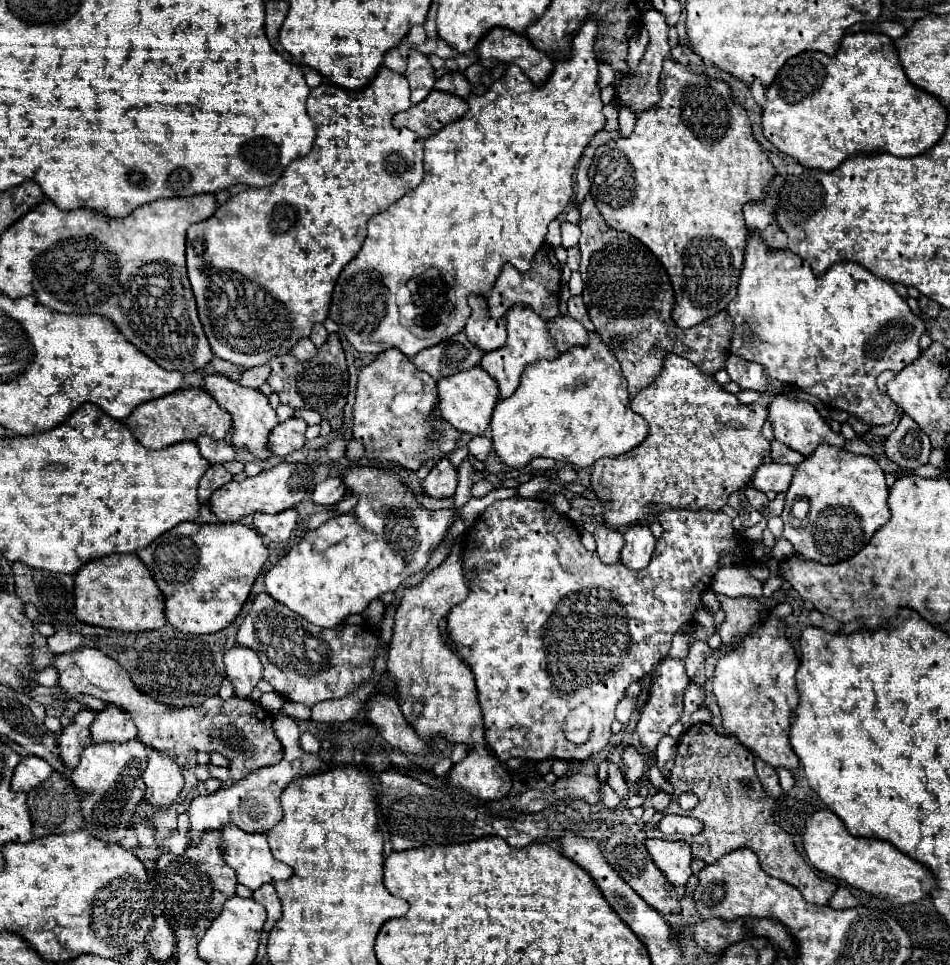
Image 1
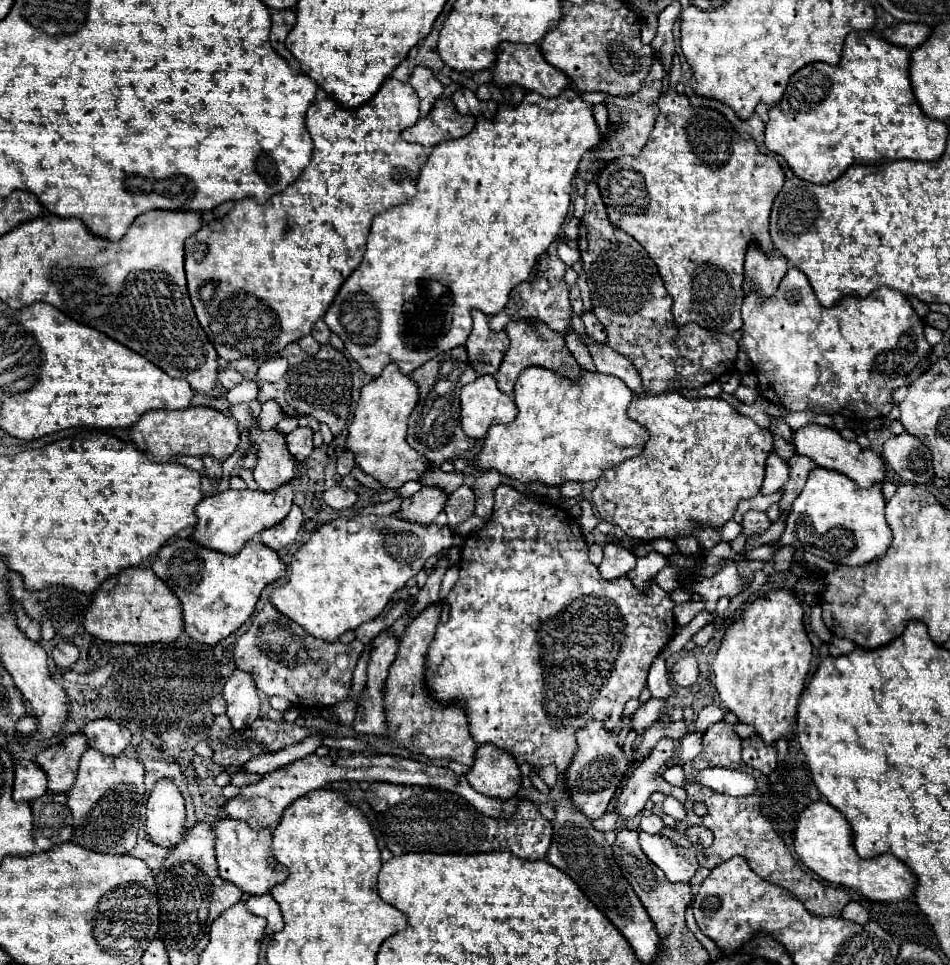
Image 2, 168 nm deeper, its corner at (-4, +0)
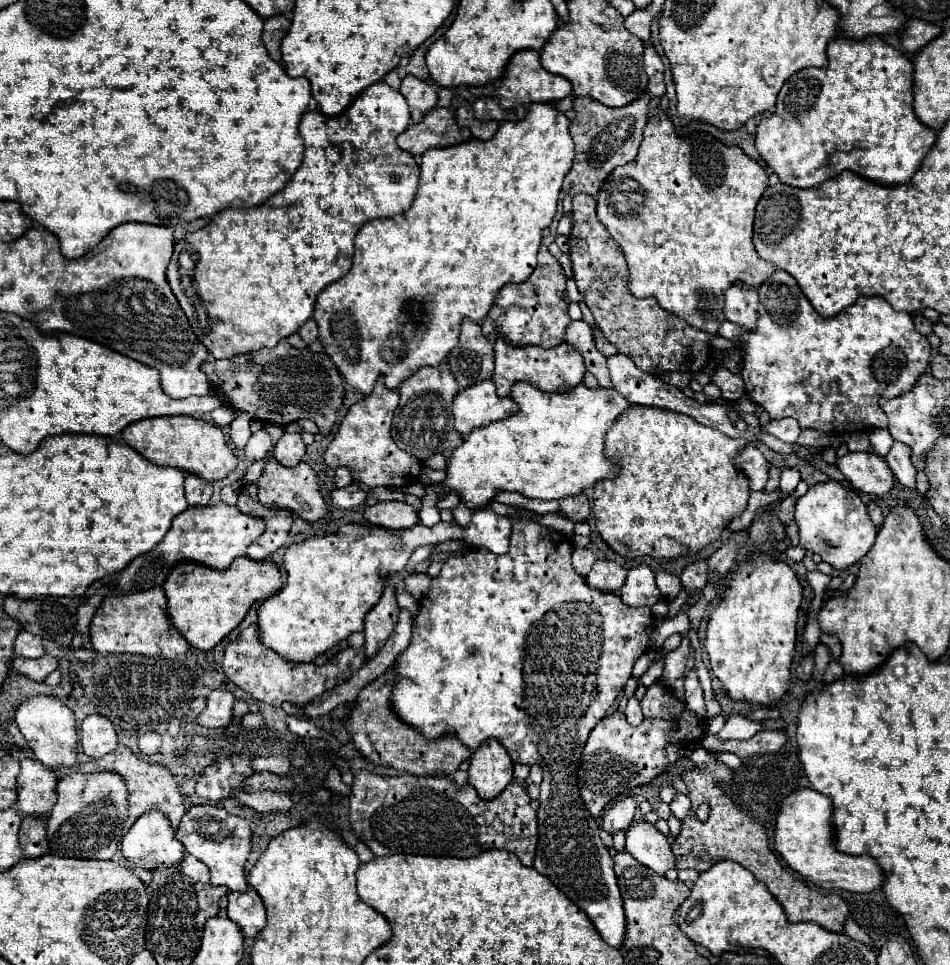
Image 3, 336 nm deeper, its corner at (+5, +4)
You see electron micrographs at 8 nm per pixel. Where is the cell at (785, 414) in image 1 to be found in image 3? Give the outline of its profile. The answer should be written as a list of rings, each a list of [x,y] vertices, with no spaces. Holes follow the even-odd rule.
[[[846,453],[836,461],[840,471],[846,479],[854,485],[854,489],[872,493],[872,495],[886,495],[892,491],[896,479],[890,467],[884,463],[882,457],[874,453]]]

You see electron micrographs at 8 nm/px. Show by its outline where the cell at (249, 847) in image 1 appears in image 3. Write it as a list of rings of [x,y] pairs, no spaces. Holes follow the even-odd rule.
[[[194,805],[186,811],[182,817],[178,829],[176,829],[176,839],[184,845],[186,853],[194,855],[200,859],[208,871],[210,871],[210,883],[212,885],[224,885],[230,891],[246,891],[248,883],[244,877],[244,863],[250,855],[250,823],[242,817],[230,815],[220,807],[212,805]]]

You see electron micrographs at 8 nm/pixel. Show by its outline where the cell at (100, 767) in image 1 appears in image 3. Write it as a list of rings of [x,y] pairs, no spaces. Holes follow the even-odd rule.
[[[74,771],[64,775],[56,785],[58,801],[46,821],[46,837],[52,855],[74,859],[110,861],[118,851],[118,843],[126,833],[124,821],[128,817],[128,791],[118,773],[82,773]]]

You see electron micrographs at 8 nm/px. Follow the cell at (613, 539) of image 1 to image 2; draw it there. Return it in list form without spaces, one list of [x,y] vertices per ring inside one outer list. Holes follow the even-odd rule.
[[[605,543],[603,545],[603,561],[599,565],[599,573],[605,579],[617,579],[627,575],[635,567],[635,555],[623,547],[621,543]]]

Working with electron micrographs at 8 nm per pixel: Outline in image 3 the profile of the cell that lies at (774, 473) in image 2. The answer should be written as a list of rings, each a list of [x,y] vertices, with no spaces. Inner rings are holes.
[[[746,445],[746,449],[742,449],[732,463],[748,477],[750,491],[764,489],[764,483],[768,479],[768,461],[754,445]]]

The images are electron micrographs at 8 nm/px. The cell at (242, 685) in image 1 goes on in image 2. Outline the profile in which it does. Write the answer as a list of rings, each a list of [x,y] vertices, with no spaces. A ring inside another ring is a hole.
[[[235,669],[225,683],[223,697],[227,701],[227,715],[235,729],[245,729],[259,719],[259,695],[251,673]]]

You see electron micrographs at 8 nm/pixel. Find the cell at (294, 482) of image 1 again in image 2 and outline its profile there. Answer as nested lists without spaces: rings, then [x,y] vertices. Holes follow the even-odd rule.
[[[283,483],[283,487],[275,489],[275,491],[251,491],[251,489],[227,489],[221,493],[215,493],[211,497],[205,497],[197,507],[197,525],[195,525],[195,533],[193,539],[199,545],[205,545],[209,549],[217,549],[221,553],[237,553],[241,549],[241,545],[247,539],[253,539],[259,535],[259,531],[277,525],[279,521],[283,521],[293,505],[293,483]]]

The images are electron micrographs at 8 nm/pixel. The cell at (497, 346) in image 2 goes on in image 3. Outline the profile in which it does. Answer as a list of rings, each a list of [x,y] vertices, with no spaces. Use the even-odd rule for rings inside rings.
[[[464,319],[458,347],[448,355],[448,365],[460,389],[492,379],[494,339],[480,333],[480,325]]]

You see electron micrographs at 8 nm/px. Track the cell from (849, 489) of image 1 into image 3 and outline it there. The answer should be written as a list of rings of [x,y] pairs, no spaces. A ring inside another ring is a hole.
[[[836,481],[816,483],[796,503],[794,519],[800,527],[800,547],[822,557],[824,563],[844,571],[858,563],[874,545],[876,527],[868,517],[868,509],[856,491],[842,487]]]

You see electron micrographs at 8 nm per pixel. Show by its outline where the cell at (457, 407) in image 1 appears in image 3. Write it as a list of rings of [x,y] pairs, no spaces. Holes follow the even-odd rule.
[[[482,381],[458,393],[452,409],[456,429],[462,435],[470,435],[470,431],[478,427],[506,419],[516,411],[518,411],[518,405],[510,397],[496,395],[496,387],[492,381]]]

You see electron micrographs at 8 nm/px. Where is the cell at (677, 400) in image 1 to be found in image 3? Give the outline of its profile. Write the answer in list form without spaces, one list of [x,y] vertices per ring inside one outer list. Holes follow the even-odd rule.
[[[632,405],[606,433],[606,455],[620,463],[620,473],[614,479],[598,481],[592,491],[592,509],[600,537],[612,551],[626,559],[648,555],[658,563],[670,563],[680,557],[694,557],[704,547],[716,543],[722,529],[746,509],[750,497],[748,481],[732,465],[732,457],[744,447],[744,439],[730,439],[722,431],[704,427],[686,415]]]

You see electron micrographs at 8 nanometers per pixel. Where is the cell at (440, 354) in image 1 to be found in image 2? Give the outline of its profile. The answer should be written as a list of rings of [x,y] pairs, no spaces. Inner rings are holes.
[[[459,345],[447,353],[439,353],[435,359],[415,369],[411,373],[411,379],[415,379],[415,383],[419,385],[419,403],[409,415],[407,441],[413,449],[425,455],[431,465],[441,467],[443,461],[455,459],[475,445],[475,441],[461,431],[459,423],[459,391],[465,383],[477,379],[475,369],[469,363],[467,349]]]

